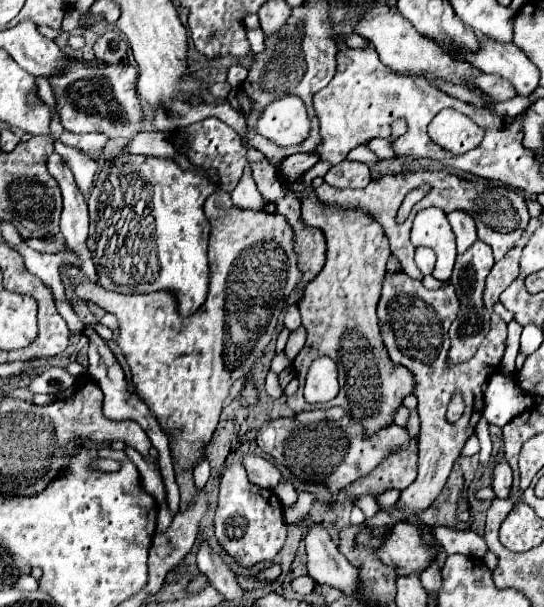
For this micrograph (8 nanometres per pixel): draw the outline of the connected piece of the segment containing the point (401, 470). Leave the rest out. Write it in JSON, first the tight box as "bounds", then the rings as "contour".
{"bounds":[346,442,418,500],"contour":[[[412,442],[408,448],[394,450],[388,460],[376,466],[368,476],[358,478],[356,482],[346,486],[350,500],[360,494],[380,494],[388,488],[404,490],[416,478],[416,454],[418,446]]]}

